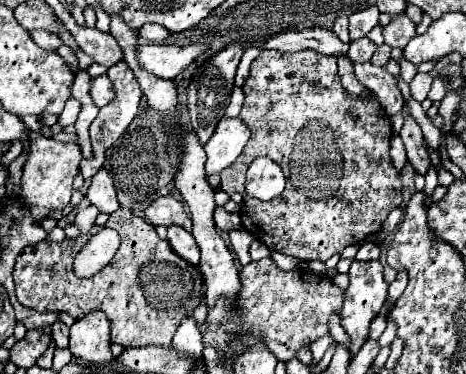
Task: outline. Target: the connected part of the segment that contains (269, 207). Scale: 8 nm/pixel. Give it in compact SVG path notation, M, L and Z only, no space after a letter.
M309 49L297 53L263 51L251 65L243 93L245 103L239 117L249 125L251 139L235 163L221 171L221 189L229 195L243 195L247 165L259 155L269 155L283 167L287 177L285 191L271 201L245 197L245 207L239 213L243 227L271 251L279 251L301 261L327 261L331 255L339 255L345 247L361 245L367 237L375 235L387 215L403 201L401 179L389 157L393 127L377 97L373 93L369 97L349 95L337 73L337 59Z

